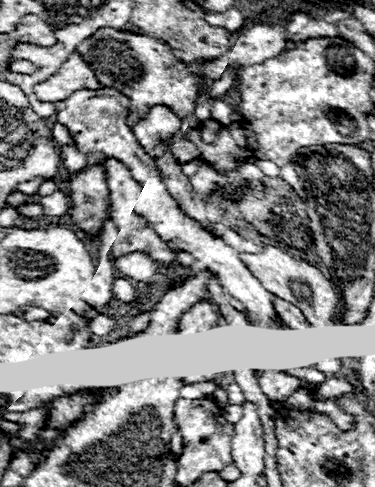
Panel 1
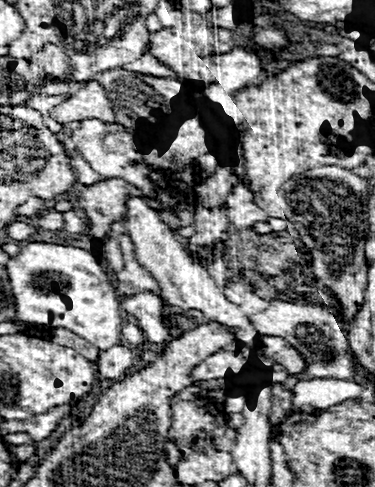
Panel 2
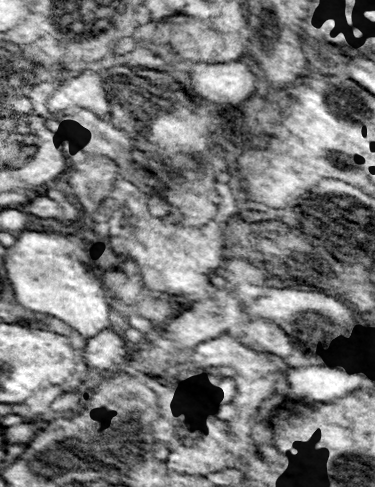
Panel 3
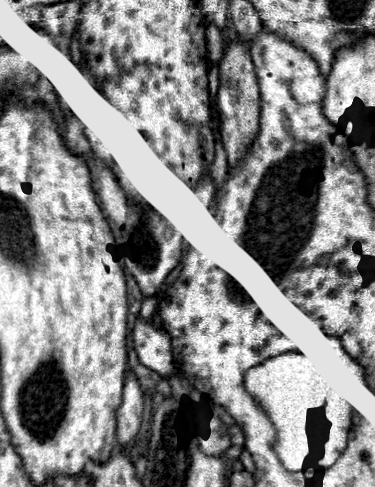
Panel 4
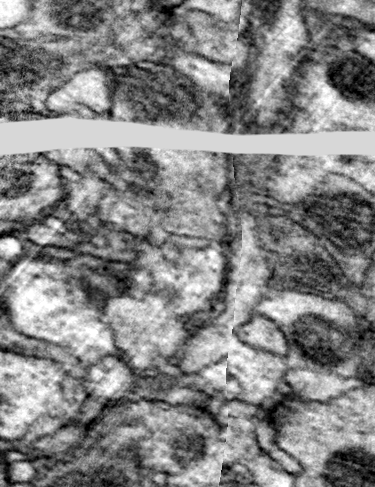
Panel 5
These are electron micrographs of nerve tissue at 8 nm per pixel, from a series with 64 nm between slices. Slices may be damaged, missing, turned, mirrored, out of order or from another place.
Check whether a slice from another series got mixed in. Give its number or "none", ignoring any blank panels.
4

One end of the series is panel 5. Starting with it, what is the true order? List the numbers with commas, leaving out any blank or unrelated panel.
5, 3, 2, 1

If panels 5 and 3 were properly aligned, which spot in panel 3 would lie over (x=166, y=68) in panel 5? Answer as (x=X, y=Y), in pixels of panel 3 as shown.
(x=166, y=75)

